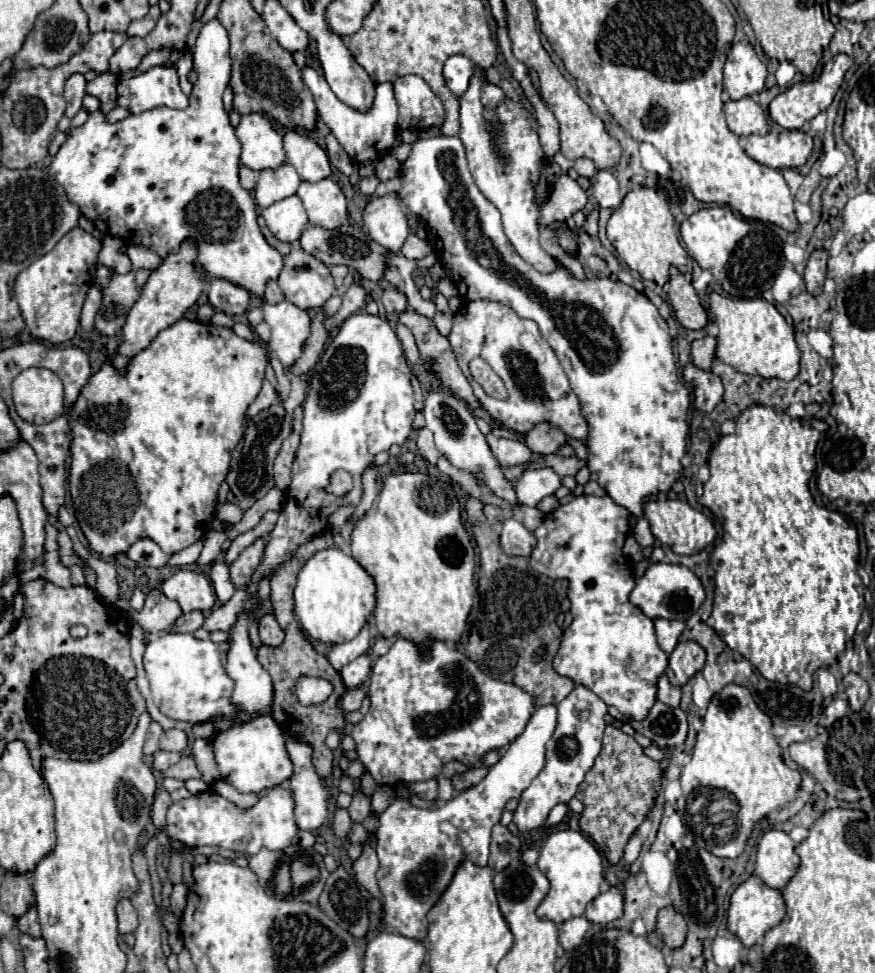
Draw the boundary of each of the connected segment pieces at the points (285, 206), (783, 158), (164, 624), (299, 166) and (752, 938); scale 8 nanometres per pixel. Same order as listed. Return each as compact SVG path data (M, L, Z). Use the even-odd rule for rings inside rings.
M296 195L286 197L260 213L266 219L268 229L278 241L294 243L300 239L304 227L308 227L308 217L304 215L304 205Z
M770 131L762 135L748 135L744 151L758 163L772 169L802 167L812 153L812 137L804 131Z
M150 589L146 593L144 609L140 613L130 611L130 615L134 615L134 619L140 623L144 631L156 635L170 629L176 623L176 619L182 615L182 609L176 601L168 599L160 589Z
M290 129L284 135L284 149L286 161L298 171L304 181L316 183L320 179L332 177L332 167L326 151L320 149L312 137Z
M752 875L748 881L744 881L730 897L730 909L728 909L728 931L734 933L744 947L756 945L766 931L776 927L786 915L786 905L782 899L782 893L776 889L770 889L760 877Z

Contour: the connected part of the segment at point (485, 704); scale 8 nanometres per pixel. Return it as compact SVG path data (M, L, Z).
M398 639L386 655L376 659L370 675L368 697L370 711L358 725L354 725L352 739L356 741L356 751L362 765L370 771L378 785L434 779L440 775L442 765L450 761L474 765L488 751L508 747L524 731L528 719L536 711L534 697L522 687L484 675L472 659L442 641L434 641L426 649L424 657L418 645Z

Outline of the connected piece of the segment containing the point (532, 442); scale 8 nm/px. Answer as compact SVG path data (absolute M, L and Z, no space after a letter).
M540 423L524 437L524 443L532 453L558 453L558 449L566 443L566 435L548 423Z

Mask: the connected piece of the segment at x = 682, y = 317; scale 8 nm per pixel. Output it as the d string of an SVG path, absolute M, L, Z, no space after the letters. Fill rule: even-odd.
M671 267L669 272L668 301L676 319L686 329L702 329L708 323L708 313L700 305L692 283L676 267Z

